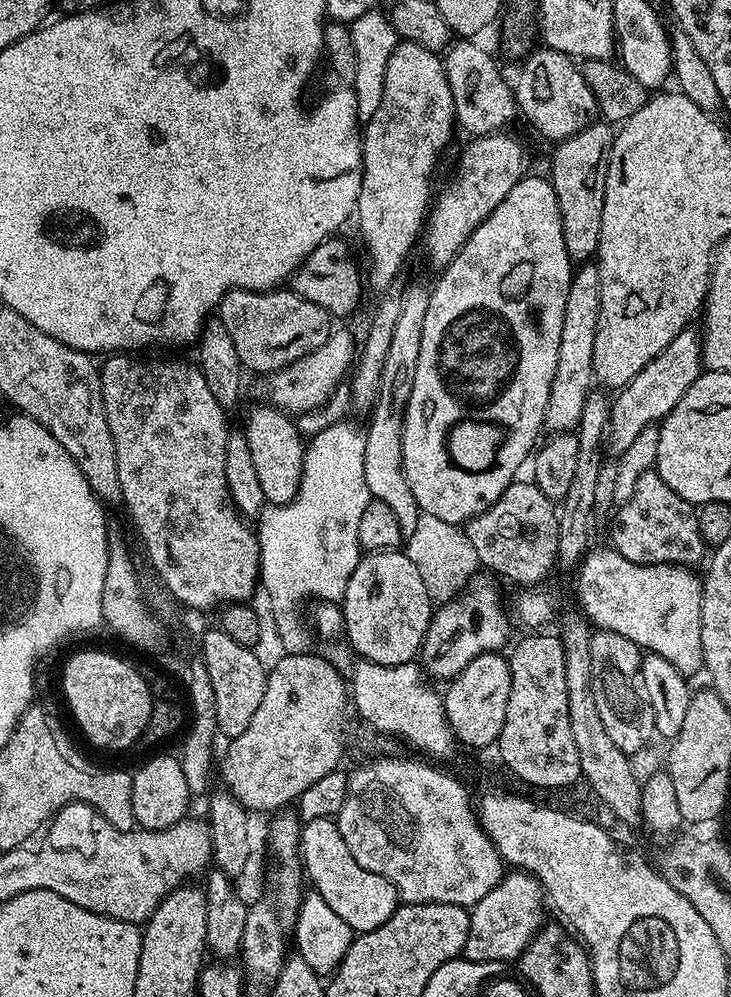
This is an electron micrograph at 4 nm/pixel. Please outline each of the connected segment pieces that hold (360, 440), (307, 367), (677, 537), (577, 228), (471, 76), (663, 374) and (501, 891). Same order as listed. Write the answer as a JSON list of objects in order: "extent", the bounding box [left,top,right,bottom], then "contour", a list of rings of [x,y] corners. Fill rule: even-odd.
[{"extent":[258,420,372,654],"contour":[[[340,420],[337,424],[332,424],[329,428],[324,428],[320,433],[317,434],[316,437],[311,441],[310,439],[307,441],[305,450],[304,450],[304,465],[302,466],[302,482],[298,486],[298,494],[294,499],[291,500],[288,504],[277,504],[275,506],[265,507],[262,512],[260,512],[258,516],[258,522],[260,522],[260,528],[258,527],[258,539],[260,541],[260,583],[259,587],[262,589],[262,592],[265,592],[268,595],[268,604],[272,607],[272,620],[276,623],[276,632],[280,635],[280,644],[284,647],[283,651],[288,654],[304,654],[309,651],[308,648],[308,632],[309,629],[306,627],[304,629],[304,624],[300,621],[300,607],[303,606],[304,600],[312,601],[312,602],[340,602],[343,601],[344,595],[346,594],[346,586],[350,582],[350,574],[354,574],[354,570],[358,566],[358,562],[360,561],[362,555],[362,549],[360,543],[358,542],[358,522],[362,519],[362,514],[366,510],[366,506],[371,502],[372,495],[370,494],[370,486],[366,486],[366,442],[364,441],[364,432],[361,429],[356,429],[354,425],[347,424],[346,421]]]},{"extent":[264,330,358,414],"contour":[[[333,330],[326,338],[326,342],[322,342],[322,346],[318,346],[318,350],[314,350],[310,354],[306,354],[298,362],[287,364],[285,368],[280,368],[278,371],[271,373],[267,377],[268,380],[264,384],[264,392],[269,396],[271,407],[279,408],[282,412],[289,414],[297,414],[296,412],[312,412],[315,408],[320,408],[332,396],[332,391],[339,386],[340,383],[345,383],[346,377],[349,375],[350,369],[354,364],[354,357],[358,352],[358,344],[352,341],[352,336],[348,332],[340,332]]]},{"extent":[611,470,706,566],"contour":[[[654,470],[638,478],[630,502],[619,505],[616,525],[612,528],[611,547],[622,558],[639,564],[682,564],[696,566],[705,559],[706,545],[698,530],[697,509],[686,498],[674,494]]]},{"extent":[550,122,616,262],"contour":[[[608,122],[587,124],[582,131],[559,141],[552,152],[550,183],[558,198],[562,214],[562,232],[566,238],[568,257],[574,262],[588,262],[595,257],[598,238],[602,234],[602,202],[606,198],[606,170],[616,137]]]},{"extent":[442,38,518,137],"contour":[[[460,38],[448,45],[443,53],[442,59],[445,68],[446,80],[450,84],[450,91],[453,95],[454,110],[456,111],[455,123],[461,128],[464,127],[469,137],[488,136],[492,132],[499,132],[509,127],[508,123],[518,116],[516,105],[516,94],[513,85],[508,85],[506,77],[500,73],[496,60],[483,48],[476,44],[475,39]]]},{"extent":[606,326,702,457],"contour":[[[689,326],[681,330],[674,338],[674,342],[670,342],[670,346],[666,346],[666,350],[662,350],[662,354],[658,354],[658,358],[654,358],[654,362],[646,362],[646,366],[642,370],[638,370],[638,374],[634,374],[634,378],[626,387],[615,393],[606,437],[607,451],[611,455],[613,452],[613,457],[620,457],[632,445],[634,438],[638,438],[638,434],[642,434],[642,430],[663,422],[672,413],[674,406],[678,406],[678,402],[682,402],[682,394],[686,394],[686,390],[690,390],[690,386],[694,386],[694,382],[700,377],[702,371],[702,336],[697,329],[696,332],[694,329],[695,327]]]},{"extent":[463,870,546,964],"contour":[[[522,870],[505,873],[498,886],[469,911],[470,930],[463,957],[470,961],[498,961],[501,964],[519,959],[543,927],[544,904],[546,908],[546,893],[535,876]]]}]

